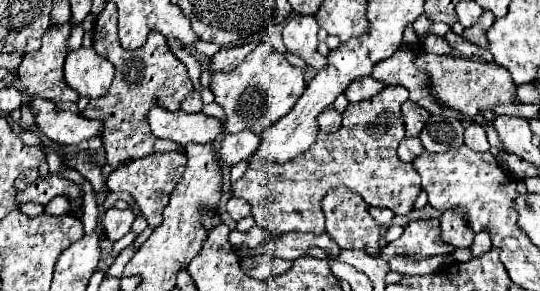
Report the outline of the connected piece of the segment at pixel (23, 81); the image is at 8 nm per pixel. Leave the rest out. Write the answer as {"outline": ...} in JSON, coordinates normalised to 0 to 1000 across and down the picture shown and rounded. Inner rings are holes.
{"outline":[[[130,79],[119,86],[93,86],[85,100],[85,120],[78,120],[78,162],[70,175],[59,175],[44,189],[41,223],[33,230],[33,299],[48,333],[70,326],[78,340],[93,340],[100,354],[137,351],[146,344],[146,323],[122,292],[119,278],[119,203],[126,182],[126,127],[130,127]],[[126,306],[126,313],[122,313]]]}

